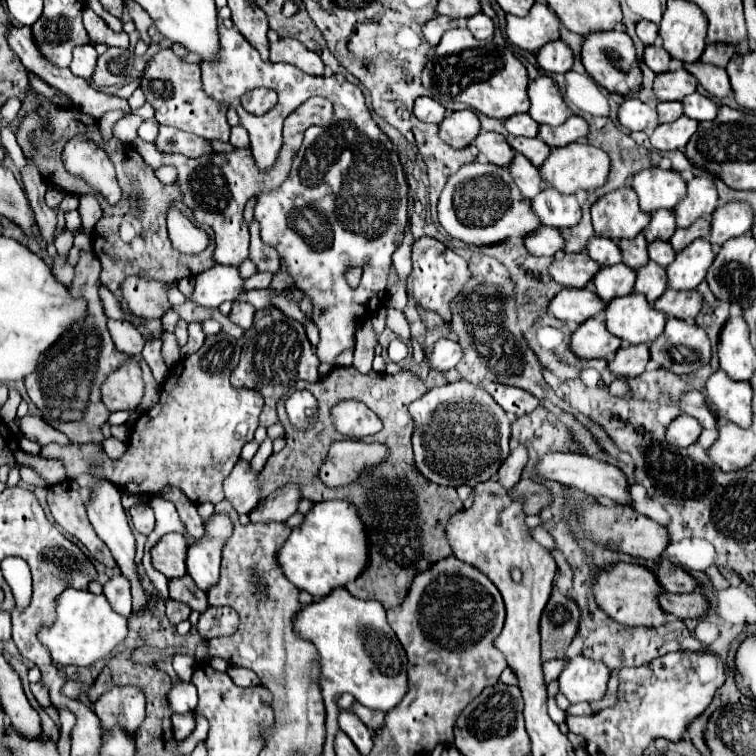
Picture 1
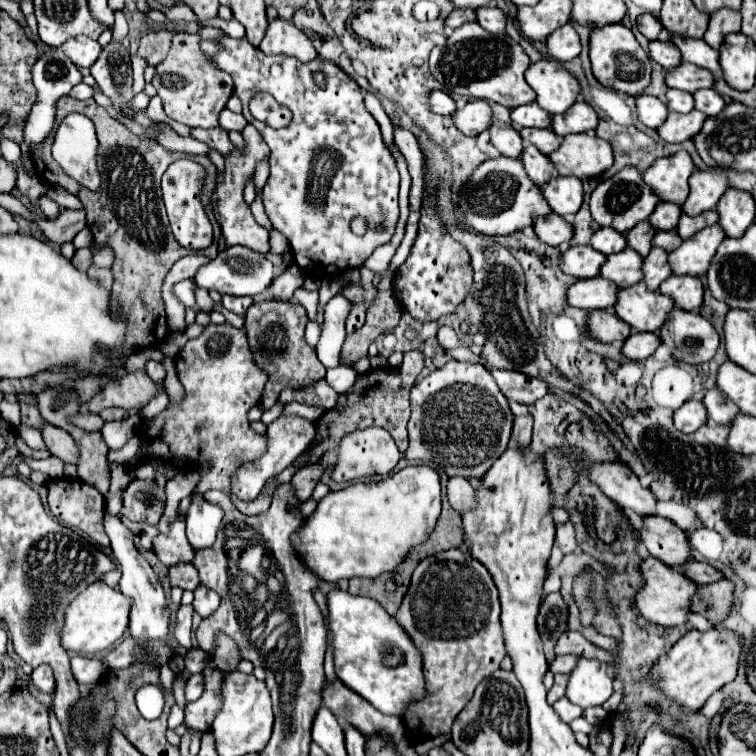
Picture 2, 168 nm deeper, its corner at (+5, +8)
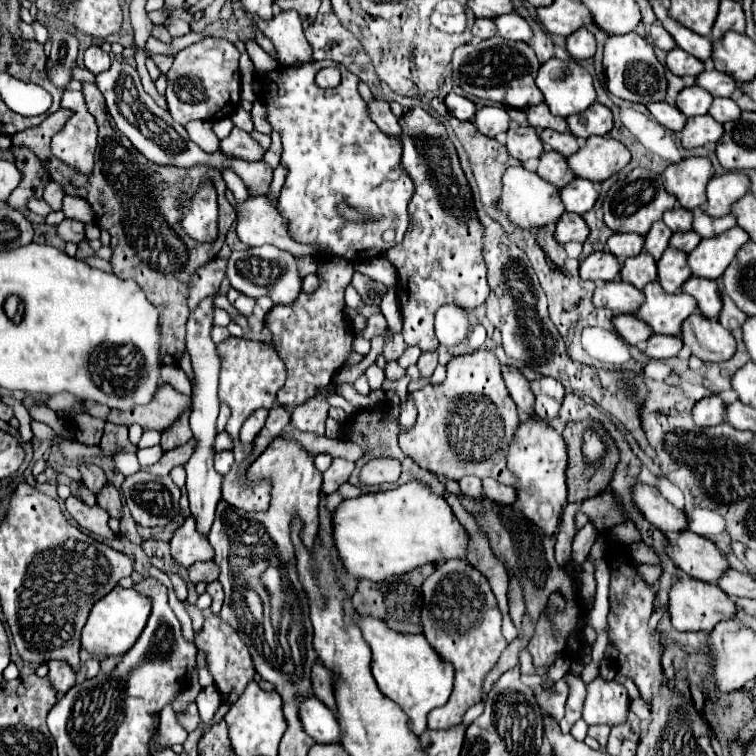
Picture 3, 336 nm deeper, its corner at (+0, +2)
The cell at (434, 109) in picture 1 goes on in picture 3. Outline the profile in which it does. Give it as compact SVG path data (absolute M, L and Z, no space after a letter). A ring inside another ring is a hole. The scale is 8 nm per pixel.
M449 93L447 99L445 99L445 105L449 109L449 113L461 121L467 121L467 119L473 119L477 107L471 99L463 97L463 95L455 95L455 93Z

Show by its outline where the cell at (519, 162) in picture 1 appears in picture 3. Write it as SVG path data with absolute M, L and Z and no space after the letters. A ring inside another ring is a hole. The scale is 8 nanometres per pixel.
M545 151L541 155L541 161L539 161L539 167L537 167L537 173L549 181L551 185L555 187L565 187L567 183L573 181L573 171L569 171L569 163L567 163L567 157L563 157L561 153L557 151Z

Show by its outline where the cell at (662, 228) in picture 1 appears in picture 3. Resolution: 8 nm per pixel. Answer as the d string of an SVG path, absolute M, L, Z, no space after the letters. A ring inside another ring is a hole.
M677 207L677 209L667 211L663 215L663 221L671 231L689 231L691 223L693 223L693 213L689 209Z

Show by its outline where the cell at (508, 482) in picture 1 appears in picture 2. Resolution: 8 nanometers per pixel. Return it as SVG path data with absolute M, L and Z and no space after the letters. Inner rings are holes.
M522 415L514 419L514 431L512 431L512 439L516 441L516 447L520 451L524 451L530 445L530 435L532 435L532 417L530 415Z

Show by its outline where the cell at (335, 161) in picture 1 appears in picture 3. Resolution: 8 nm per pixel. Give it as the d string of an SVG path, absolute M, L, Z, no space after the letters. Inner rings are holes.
M309 61L303 67L281 67L271 73L257 73L255 77L263 81L265 93L265 107L269 115L269 123L273 131L281 133L283 139L283 157L281 163L287 165L289 173L281 195L277 199L277 209L289 221L289 231L293 239L301 243L313 243L321 247L321 255L325 257L345 257L347 261L357 261L363 257L383 255L387 249L403 241L403 235L409 225L407 205L413 197L413 185L409 175L401 169L401 141L389 139L379 127L369 119L367 107L363 97L357 91L357 75L341 67L333 61ZM323 67L337 67L341 71L341 83L333 89L321 89L315 83L315 75ZM345 201L347 205L359 209L359 213L367 215L371 221L367 223L353 223L339 215L337 203Z

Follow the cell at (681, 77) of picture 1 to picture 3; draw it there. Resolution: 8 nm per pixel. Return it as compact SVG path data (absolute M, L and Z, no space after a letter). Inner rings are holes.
M705 69L697 77L697 85L707 89L713 97L733 97L735 93L739 93L737 81L731 75L725 75L715 69Z

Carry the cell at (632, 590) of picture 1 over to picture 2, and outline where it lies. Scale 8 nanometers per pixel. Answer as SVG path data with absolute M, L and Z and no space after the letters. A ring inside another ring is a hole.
M654 557L642 559L640 573L642 573L644 585L638 589L638 593L632 601L632 605L640 611L640 615L646 621L658 623L664 627L674 627L674 625L686 623L686 615L690 611L690 599L696 593L696 583L692 583L688 577L684 577L682 573L674 571L672 567L664 565L662 561L658 561Z

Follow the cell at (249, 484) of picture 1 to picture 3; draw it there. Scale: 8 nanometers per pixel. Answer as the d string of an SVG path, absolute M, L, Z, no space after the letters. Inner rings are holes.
M329 383L329 387L321 387L313 399L307 399L303 405L293 409L291 423L301 431L313 431L317 435L325 435L325 419L329 411L327 397L337 391L337 383Z

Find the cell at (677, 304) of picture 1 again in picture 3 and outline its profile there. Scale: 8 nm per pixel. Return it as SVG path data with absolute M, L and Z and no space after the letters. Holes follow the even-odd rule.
M691 277L691 279L683 285L683 291L697 299L697 309L699 309L705 317L709 317L709 319L717 319L717 317L719 317L723 303L721 303L721 295L719 295L717 281Z

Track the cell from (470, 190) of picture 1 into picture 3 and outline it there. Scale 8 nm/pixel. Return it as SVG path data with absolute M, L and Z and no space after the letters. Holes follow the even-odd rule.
M509 167L503 175L503 195L501 195L501 209L509 215L509 219L519 227L543 227L551 225L559 219L559 215L565 211L565 205L561 203L559 189L555 189L551 183L545 183L537 173L527 171L525 167Z

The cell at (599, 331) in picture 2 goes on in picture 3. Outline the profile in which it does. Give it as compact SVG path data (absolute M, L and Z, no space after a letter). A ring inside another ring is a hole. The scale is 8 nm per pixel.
M617 315L613 319L613 325L629 345L643 345L653 335L653 331L649 331L649 325L641 323L641 319L635 315Z

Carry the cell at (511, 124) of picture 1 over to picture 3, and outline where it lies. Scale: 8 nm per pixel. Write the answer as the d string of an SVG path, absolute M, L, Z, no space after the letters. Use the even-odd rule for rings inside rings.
M545 103L533 105L527 109L527 119L535 129L555 129L555 131L567 131L567 121L561 117L551 115L549 107Z

